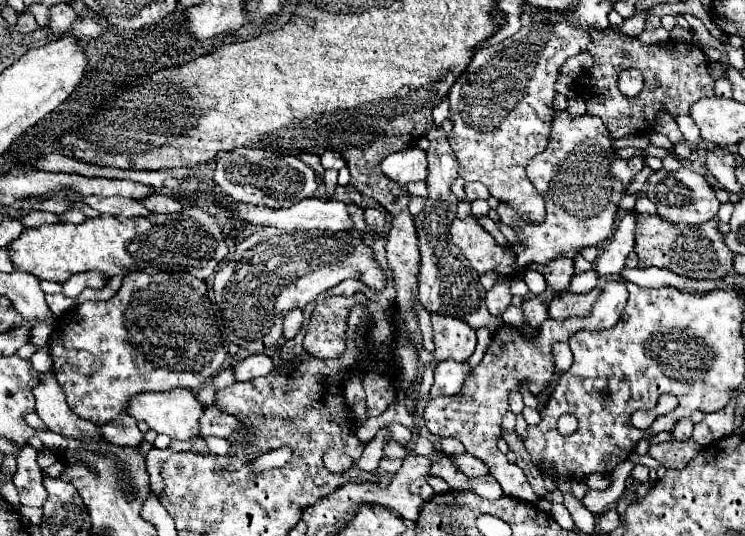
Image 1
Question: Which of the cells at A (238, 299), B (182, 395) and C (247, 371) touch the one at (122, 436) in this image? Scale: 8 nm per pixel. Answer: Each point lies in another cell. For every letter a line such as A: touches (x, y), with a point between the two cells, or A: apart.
A: apart
B: touches (131, 416)
C: apart

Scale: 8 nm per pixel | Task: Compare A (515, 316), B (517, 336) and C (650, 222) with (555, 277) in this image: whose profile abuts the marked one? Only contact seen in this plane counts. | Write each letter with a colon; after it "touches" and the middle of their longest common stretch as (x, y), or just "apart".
A: apart
B: apart
C: apart

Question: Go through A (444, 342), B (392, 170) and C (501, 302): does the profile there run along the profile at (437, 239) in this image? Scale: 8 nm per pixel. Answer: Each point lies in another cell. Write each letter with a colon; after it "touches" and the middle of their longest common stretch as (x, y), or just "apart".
A: touches (452, 316)
B: touches (427, 165)
C: touches (487, 308)

